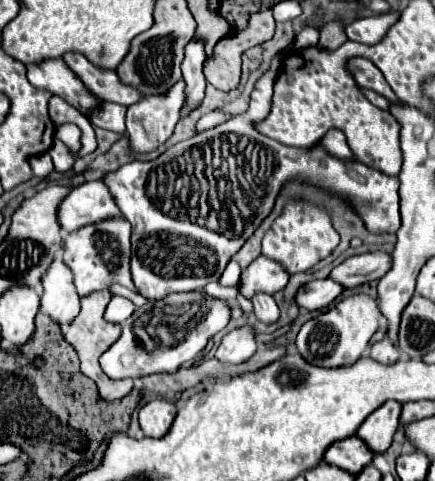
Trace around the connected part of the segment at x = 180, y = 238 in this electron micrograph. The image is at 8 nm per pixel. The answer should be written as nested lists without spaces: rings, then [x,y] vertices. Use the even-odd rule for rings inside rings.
[[[281,53],[277,54],[268,71],[255,83],[247,113],[173,145],[153,161],[127,163],[121,169],[105,175],[105,185],[133,227],[131,273],[139,295],[147,299],[163,299],[169,293],[187,293],[217,281],[229,259],[271,213],[281,185],[295,177],[331,189],[345,199],[349,197],[351,205],[357,209],[371,233],[397,231],[399,177],[387,177],[385,173],[375,171],[363,163],[339,161],[331,155],[325,155],[321,145],[315,145],[313,149],[287,147],[255,129],[255,123],[267,117],[267,109],[271,109],[273,81],[282,67],[282,56]],[[183,169],[187,169],[191,185],[193,177],[207,177],[213,209],[211,213],[219,213],[219,227],[199,227],[197,223],[185,219],[173,219],[151,201],[147,193],[149,177],[157,173],[157,183],[153,181],[153,187],[175,187],[177,179],[183,177]]]

